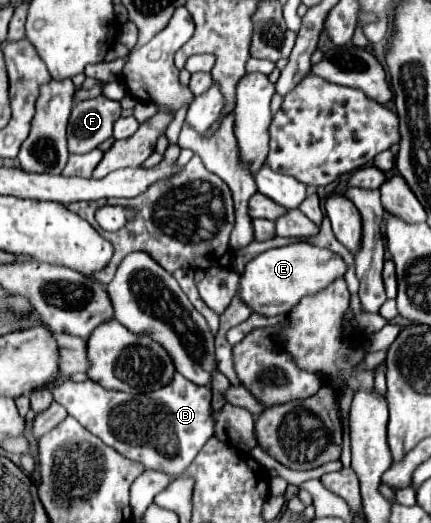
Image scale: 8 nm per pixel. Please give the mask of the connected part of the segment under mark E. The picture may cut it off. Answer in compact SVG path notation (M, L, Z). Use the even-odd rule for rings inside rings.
M293 243L279 249L269 249L251 259L239 277L235 295L261 317L287 315L291 307L295 307L303 297L325 289L333 279L343 277L345 271L347 265L333 251L307 243Z

